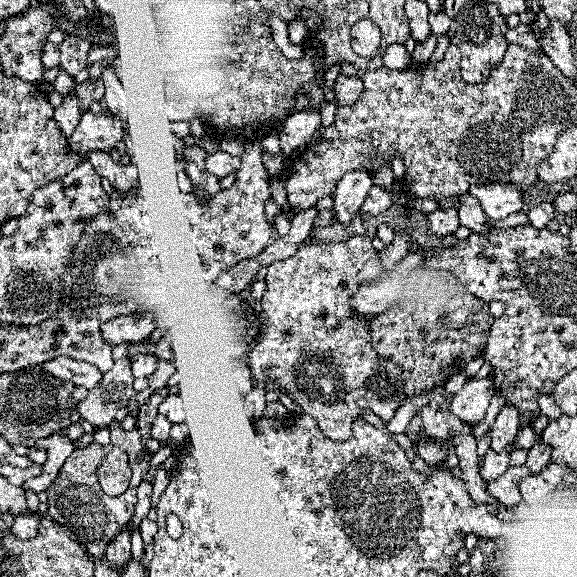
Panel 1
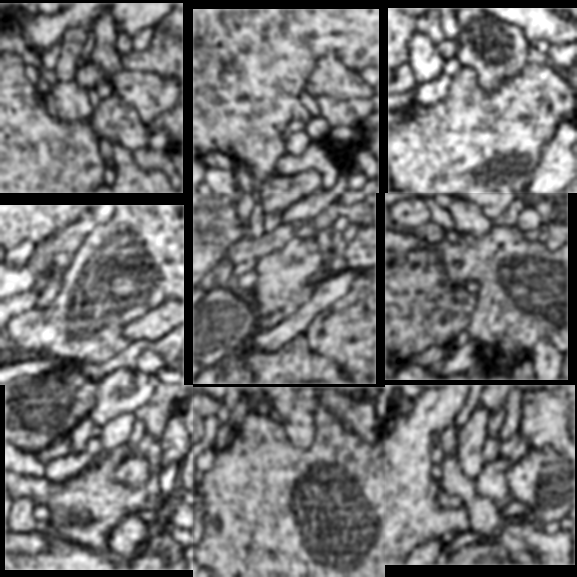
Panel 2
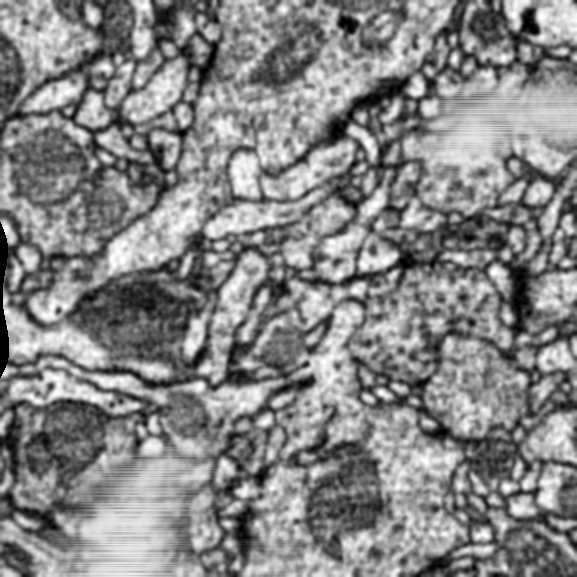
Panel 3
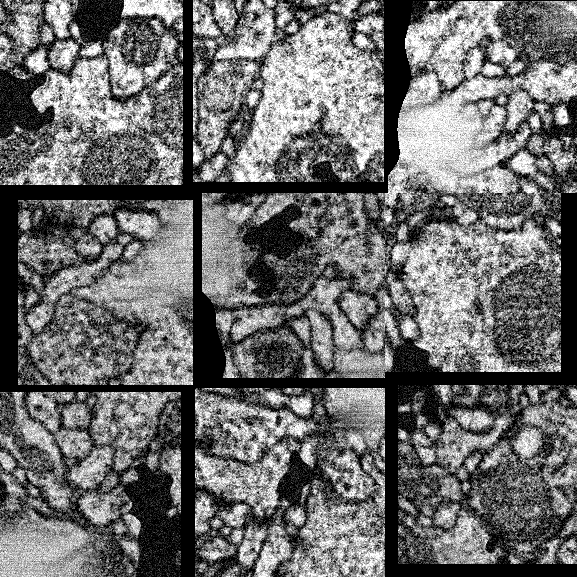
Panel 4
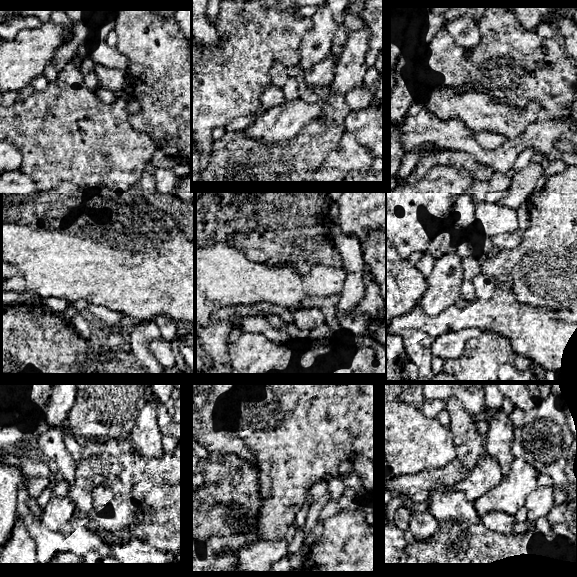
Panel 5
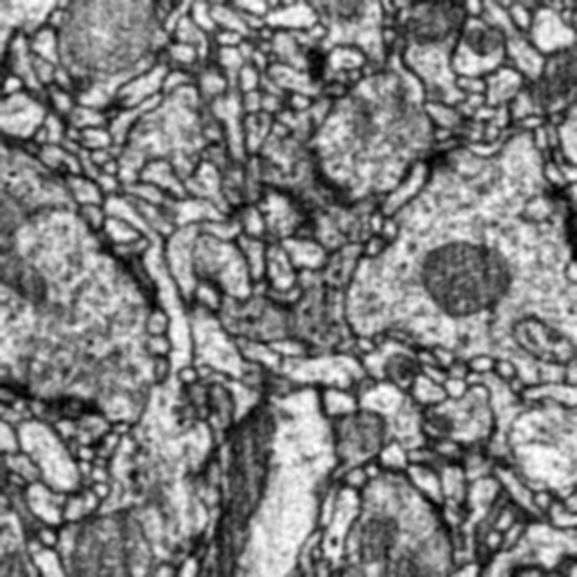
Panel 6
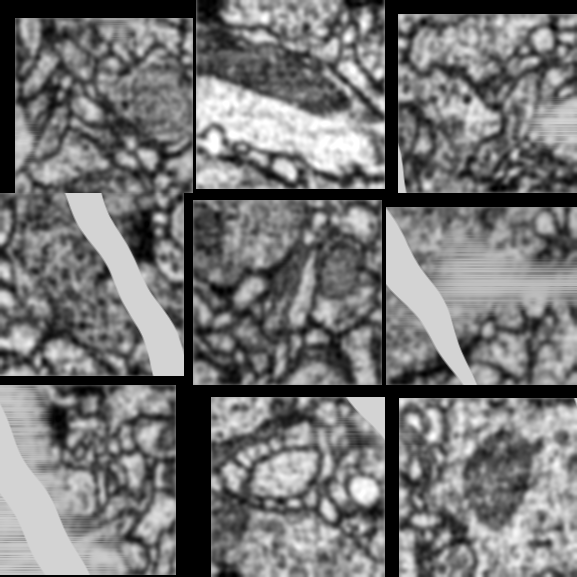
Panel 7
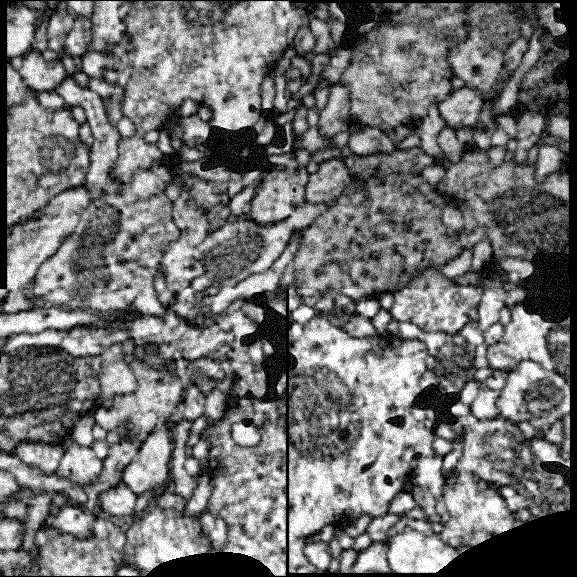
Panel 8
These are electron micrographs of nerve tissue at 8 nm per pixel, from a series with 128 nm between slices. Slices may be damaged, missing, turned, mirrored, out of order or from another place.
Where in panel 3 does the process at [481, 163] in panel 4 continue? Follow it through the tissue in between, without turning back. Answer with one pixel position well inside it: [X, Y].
[166, 146]

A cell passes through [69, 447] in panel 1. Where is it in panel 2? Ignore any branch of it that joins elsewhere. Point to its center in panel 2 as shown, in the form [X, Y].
[22, 520]

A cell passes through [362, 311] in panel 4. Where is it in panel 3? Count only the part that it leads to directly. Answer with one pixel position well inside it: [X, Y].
[253, 270]

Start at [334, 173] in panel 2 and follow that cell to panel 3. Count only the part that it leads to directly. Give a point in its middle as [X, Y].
[329, 160]

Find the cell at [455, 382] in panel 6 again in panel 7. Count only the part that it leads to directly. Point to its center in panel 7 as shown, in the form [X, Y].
[416, 466]

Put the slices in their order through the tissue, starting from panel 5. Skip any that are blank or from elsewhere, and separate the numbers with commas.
5, 7, 6, 3, 8, 2, 1, 4

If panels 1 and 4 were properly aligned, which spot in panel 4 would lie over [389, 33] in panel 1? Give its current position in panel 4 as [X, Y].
[23, 41]

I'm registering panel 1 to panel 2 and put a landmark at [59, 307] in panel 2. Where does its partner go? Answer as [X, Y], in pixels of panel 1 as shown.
[49, 300]

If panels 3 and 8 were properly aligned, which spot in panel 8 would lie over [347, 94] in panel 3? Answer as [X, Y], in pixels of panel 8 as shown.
[287, 18]

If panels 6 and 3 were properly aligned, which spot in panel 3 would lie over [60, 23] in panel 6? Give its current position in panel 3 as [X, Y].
[566, 59]

